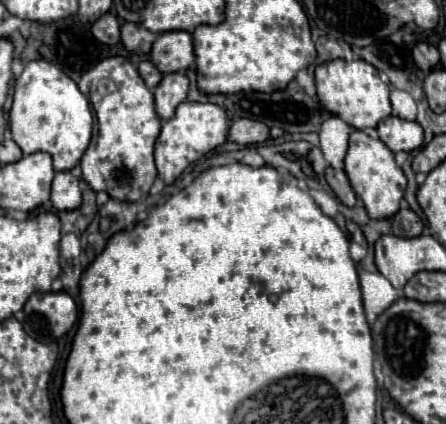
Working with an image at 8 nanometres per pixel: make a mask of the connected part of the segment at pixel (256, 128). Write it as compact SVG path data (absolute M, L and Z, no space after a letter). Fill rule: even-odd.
M249 118L235 120L227 132L227 140L243 146L253 146L253 144L265 142L267 138L269 138L269 128L263 122L255 122Z

